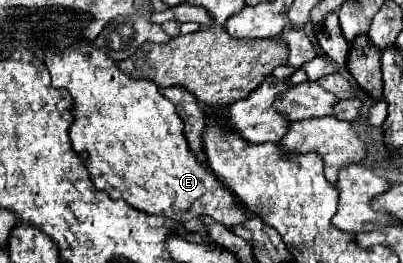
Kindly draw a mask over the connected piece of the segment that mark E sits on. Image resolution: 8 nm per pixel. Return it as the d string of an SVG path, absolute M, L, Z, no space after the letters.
M86 40L60 52L56 52L56 48L46 48L44 64L52 76L52 86L66 88L74 100L74 122L70 126L72 148L84 156L84 164L98 190L104 190L112 200L124 200L146 214L158 214L178 222L182 230L177 235L197 244L203 243L207 235L203 224L206 216L226 228L234 228L248 220L248 210L244 204L238 202L224 182L220 182L190 150L184 138L182 118L178 116L174 104L162 96L160 88L152 80L124 74L104 48L96 48Z

